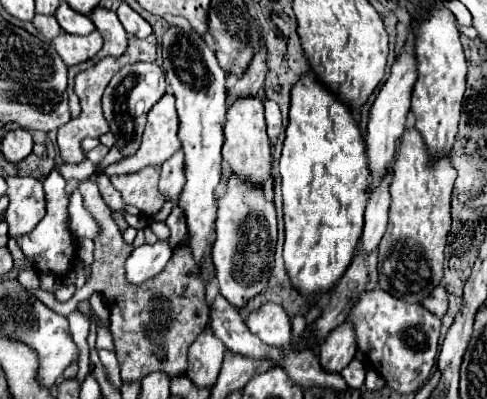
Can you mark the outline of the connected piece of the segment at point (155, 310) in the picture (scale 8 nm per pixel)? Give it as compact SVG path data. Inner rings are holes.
M82 179L78 185L78 191L82 193L84 207L94 215L96 223L100 225L100 233L94 237L94 263L92 263L90 281L78 289L65 303L58 302L54 293L49 291L31 289L27 291L63 316L68 316L75 311L78 303L89 299L92 293L100 293L106 307L110 309L110 321L112 321L110 331L114 337L122 381L136 383L154 371L166 373L168 379L176 379L184 375L188 367L186 363L188 347L204 331L204 325L208 321L208 305L204 299L204 287L202 283L198 283L198 267L194 267L190 249L182 247L182 251L174 251L170 263L166 265L166 271L162 271L158 279L152 279L150 283L142 283L142 287L134 287L126 283L124 261L126 261L126 255L130 255L132 245L128 245L122 239L122 233L112 219L112 211L104 203L96 183L92 179Z

